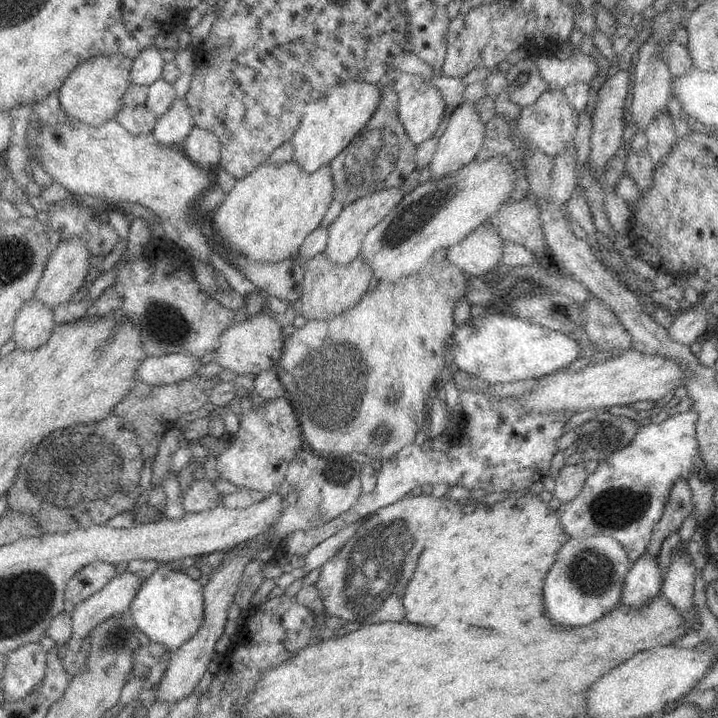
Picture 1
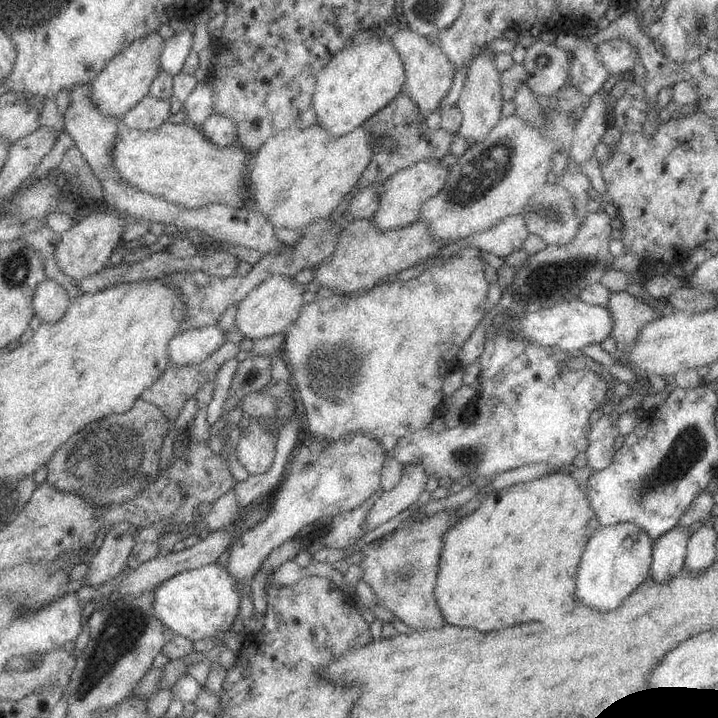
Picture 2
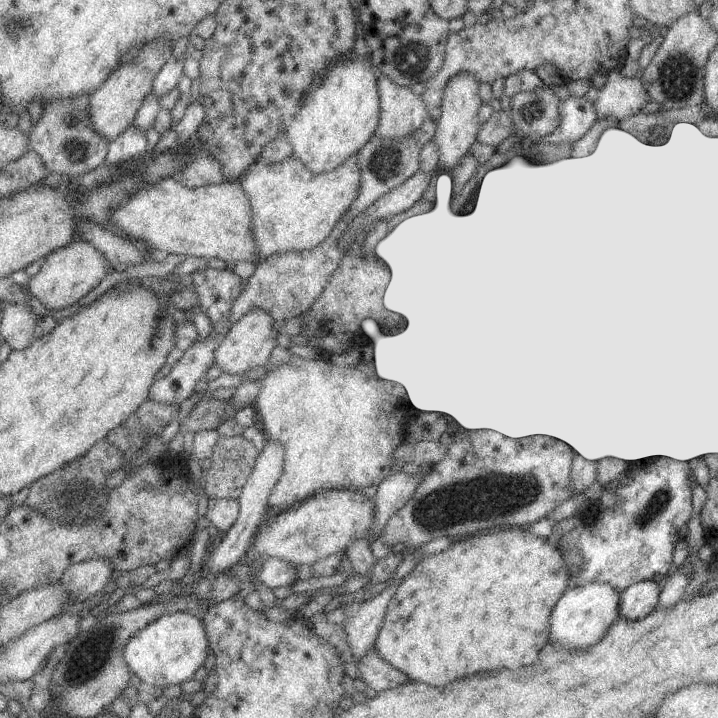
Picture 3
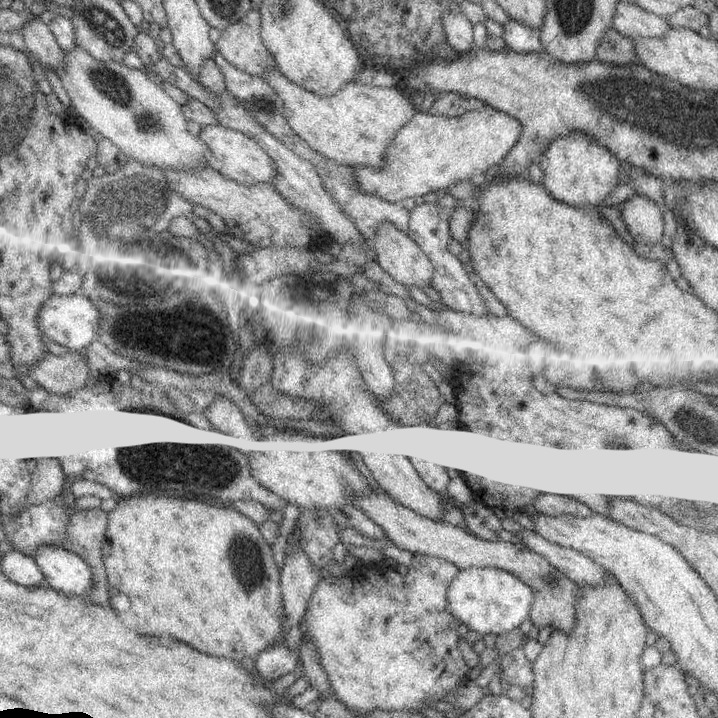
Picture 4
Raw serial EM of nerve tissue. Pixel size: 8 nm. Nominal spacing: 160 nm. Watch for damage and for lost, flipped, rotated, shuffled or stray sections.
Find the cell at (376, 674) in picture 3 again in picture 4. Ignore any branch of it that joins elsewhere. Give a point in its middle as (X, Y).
(275, 662)

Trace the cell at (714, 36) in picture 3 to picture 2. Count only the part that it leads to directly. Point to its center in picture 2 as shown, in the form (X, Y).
(690, 22)

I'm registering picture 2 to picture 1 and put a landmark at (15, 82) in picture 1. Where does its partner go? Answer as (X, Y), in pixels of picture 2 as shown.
(29, 91)

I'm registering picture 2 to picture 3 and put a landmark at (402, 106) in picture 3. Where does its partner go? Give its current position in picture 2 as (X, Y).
(429, 54)

